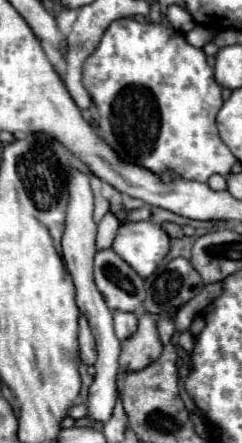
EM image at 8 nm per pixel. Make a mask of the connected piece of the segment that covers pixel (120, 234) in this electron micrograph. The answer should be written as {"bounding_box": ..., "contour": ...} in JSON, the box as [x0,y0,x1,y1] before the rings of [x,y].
{"bounding_box":[111,221,169,279],"contour":[[[153,221],[121,223],[111,245],[111,249],[143,279],[153,275],[157,265],[167,257],[169,247],[169,235]]]}

